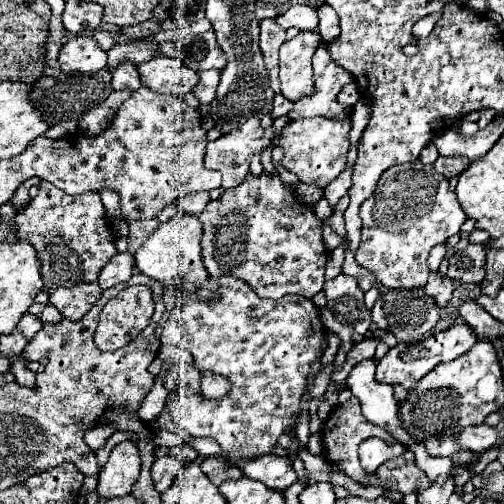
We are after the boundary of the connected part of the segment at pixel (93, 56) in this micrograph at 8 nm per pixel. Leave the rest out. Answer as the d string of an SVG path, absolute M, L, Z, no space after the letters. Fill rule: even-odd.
M91 36L71 38L59 52L61 72L99 72L107 68L107 52Z

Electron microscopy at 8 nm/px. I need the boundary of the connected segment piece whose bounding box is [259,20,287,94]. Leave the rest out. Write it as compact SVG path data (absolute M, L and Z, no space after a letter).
M263 20L261 22L261 52L265 56L265 66L269 70L271 88L275 94L279 94L279 48L287 40L285 30L275 20Z

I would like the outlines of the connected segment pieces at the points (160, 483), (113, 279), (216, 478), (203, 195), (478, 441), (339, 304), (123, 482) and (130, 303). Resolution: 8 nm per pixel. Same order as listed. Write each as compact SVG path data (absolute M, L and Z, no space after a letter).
M163 456L163 458L157 458L153 468L151 468L151 478L153 478L153 486L157 492L165 492L173 478L179 474L181 470L181 464L173 458L173 456Z
M123 252L123 254L115 254L99 272L99 286L103 290L119 284L119 282L127 282L133 274L133 252Z
M209 456L201 462L201 470L205 472L205 476L215 484L219 486L221 482L229 480L229 478L243 478L243 470L229 464L227 460L219 458L219 456Z
M197 192L197 194L185 196L185 198L177 200L177 202L179 202L179 206L181 206L185 212L197 216L197 214L201 214L201 210L205 210L205 206L211 202L211 198L209 198L209 192Z
M487 424L465 428L457 436L457 446L461 450L469 450L469 452L485 452L485 450L493 448L497 442L499 442L497 430Z
M339 274L337 278L327 280L323 292L327 298L327 308L341 324L353 326L357 334L367 334L371 312L365 308L363 290L357 286L357 280L353 276Z
M135 442L117 444L109 454L109 462L105 464L103 472L99 472L99 496L115 498L129 494L133 490L133 484L137 482L139 468L141 460Z
M129 286L117 296L113 296L99 316L99 326L95 330L95 344L101 350L119 350L127 346L151 320L155 312L155 302L151 298L151 290L147 286Z

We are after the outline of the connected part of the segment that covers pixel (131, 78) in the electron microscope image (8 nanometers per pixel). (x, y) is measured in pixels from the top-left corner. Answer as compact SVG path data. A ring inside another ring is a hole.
M119 64L117 68L111 68L109 70L113 80L111 80L111 86L113 90L139 90L141 88L141 80L139 80L139 72L137 72L137 66L135 64Z

